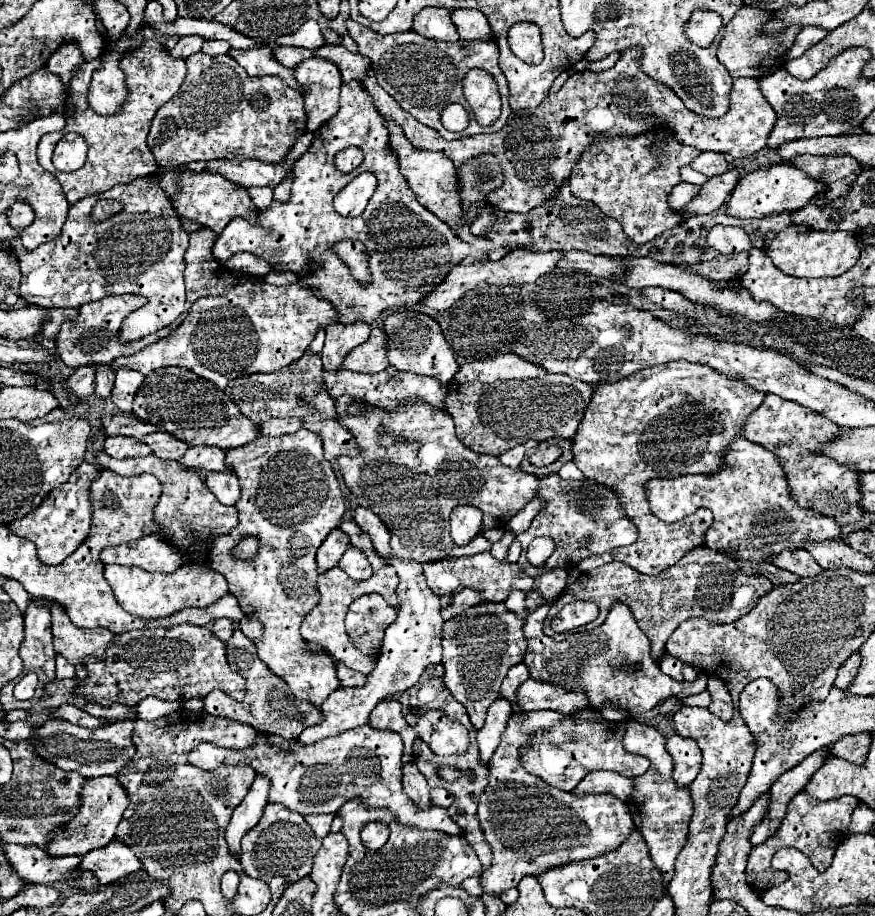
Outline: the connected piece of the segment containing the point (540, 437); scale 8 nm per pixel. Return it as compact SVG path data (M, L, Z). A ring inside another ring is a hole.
M502 353L502 355L478 359L478 361L468 361L458 369L452 383L448 385L446 413L452 415L456 423L456 437L468 449L476 453L500 455L520 443L526 443L528 439L534 439L534 441L546 441L550 437L572 439L590 403L594 389L596 389L594 385L568 379L568 375L552 375L540 365L528 363L512 353L510 355Z

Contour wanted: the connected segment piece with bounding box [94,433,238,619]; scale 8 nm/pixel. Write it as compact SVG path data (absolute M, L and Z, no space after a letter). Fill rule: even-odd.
M100 433L94 439L94 449L98 451L96 463L100 467L112 469L114 473L120 473L124 477L152 473L160 479L162 497L154 509L156 521L164 527L166 537L174 539L174 543L178 545L178 551L186 559L186 565L182 565L178 571L168 573L168 575L148 573L148 571L134 566L106 565L104 575L106 575L106 581L110 583L118 603L128 613L144 617L144 619L166 617L184 607L208 607L208 605L216 603L220 597L224 597L228 593L228 583L226 583L224 575L210 569L210 549L218 535L224 535L236 527L236 523L238 523L236 507L222 505L216 497L212 497L212 493L208 491L204 481L190 469L182 467L178 461L164 461L164 459L158 459L156 455L132 457L132 459L112 459L108 453L104 453L102 441L105 441L105 436Z

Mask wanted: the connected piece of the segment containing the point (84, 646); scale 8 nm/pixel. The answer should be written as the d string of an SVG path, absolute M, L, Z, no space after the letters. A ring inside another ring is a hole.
M50 601L50 613L52 613L52 633L54 633L54 649L56 653L64 655L78 671L78 677L84 677L84 669L80 665L82 657L102 657L108 643L112 643L114 633L96 627L96 629L80 629L76 627L66 611L60 607L60 603Z

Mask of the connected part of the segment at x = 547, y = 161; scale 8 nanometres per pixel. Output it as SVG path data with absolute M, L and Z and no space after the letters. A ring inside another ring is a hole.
M632 47L620 55L612 69L602 73L578 71L564 83L564 87L556 95L546 97L540 107L532 111L514 111L508 117L508 123L498 133L464 137L458 141L444 141L438 131L412 119L412 115L408 115L408 111L404 111L376 83L372 69L368 69L362 83L372 95L380 115L386 121L398 123L404 129L404 135L414 143L414 147L444 153L448 159L454 161L456 169L460 169L464 161L480 153L496 155L504 169L504 185L502 189L490 193L488 201L494 207L512 213L526 213L534 207L544 205L548 197L552 199L560 189L560 183L570 179L576 163L580 161L580 155L584 153L588 143L596 141L596 137L642 135L646 131L652 131L652 127L664 127L674 133L678 143L696 147L698 151L748 157L766 147L768 135L776 123L776 113L762 97L758 79L734 79L728 113L722 119L706 119L688 111L672 89L644 75L638 61L640 47Z

